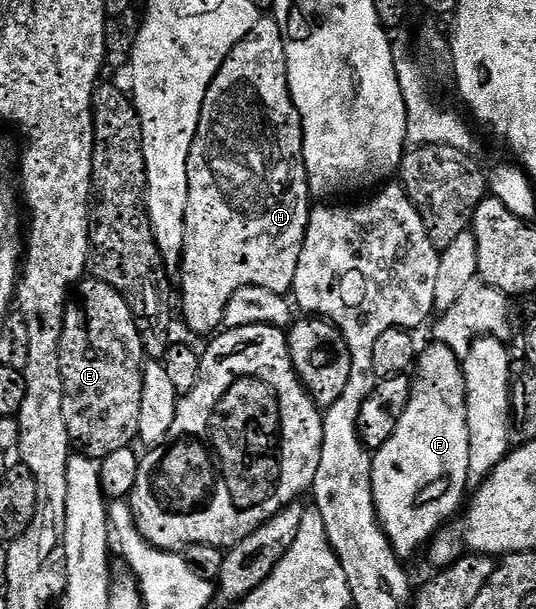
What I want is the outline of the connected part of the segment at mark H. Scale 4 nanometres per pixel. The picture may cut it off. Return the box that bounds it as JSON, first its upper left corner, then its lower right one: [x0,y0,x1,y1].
[181,17,313,337]

